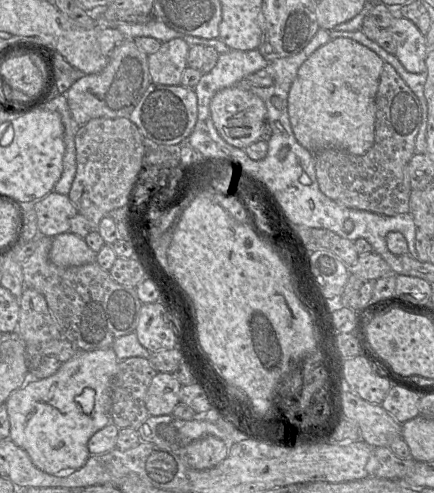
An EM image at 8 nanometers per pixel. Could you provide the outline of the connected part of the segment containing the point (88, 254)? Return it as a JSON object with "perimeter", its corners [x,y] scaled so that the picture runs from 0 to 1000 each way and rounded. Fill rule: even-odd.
{"perimeter":[[[154,469],[122,481],[113,511],[115,527],[136,542],[184,540],[221,529],[214,509],[194,483]]]}

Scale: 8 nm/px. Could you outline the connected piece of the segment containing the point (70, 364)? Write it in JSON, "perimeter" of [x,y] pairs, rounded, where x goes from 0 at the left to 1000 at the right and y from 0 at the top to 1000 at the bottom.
{"perimeter":[[[256,704],[180,712],[164,728],[141,736],[127,759],[65,773],[28,795],[12,815],[23,854],[23,890],[62,917],[85,949],[122,963],[159,963],[196,943],[207,925],[205,890],[256,856],[258,781],[274,734]]]}

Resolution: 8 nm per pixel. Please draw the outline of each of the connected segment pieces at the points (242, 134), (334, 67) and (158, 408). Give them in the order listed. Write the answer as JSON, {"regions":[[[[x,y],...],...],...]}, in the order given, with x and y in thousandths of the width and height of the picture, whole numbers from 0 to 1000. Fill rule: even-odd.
{"regions":[[[[541,172],[502,185],[486,201],[484,229],[493,258],[530,294],[565,302],[601,282],[615,223],[608,205],[574,181]]],[[[795,75],[763,79],[694,132],[664,193],[664,231],[682,284],[717,310],[776,300],[839,314],[864,282],[864,197],[885,122]]],[[[362,757],[336,797],[336,828],[350,844],[396,840],[415,817],[419,779],[396,757]]]]}

